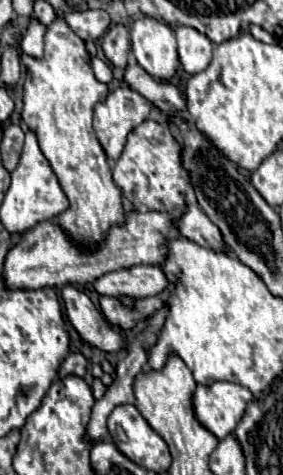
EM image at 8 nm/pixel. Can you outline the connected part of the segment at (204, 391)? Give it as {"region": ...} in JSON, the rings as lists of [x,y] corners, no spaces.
{"region":[[[214,381],[210,385],[198,385],[198,389],[194,393],[194,411],[196,411],[198,421],[208,431],[212,431],[218,439],[224,439],[226,435],[230,435],[236,429],[238,421],[242,419],[242,415],[246,411],[246,405],[254,399],[256,397],[242,385],[228,383],[228,381]]]}

